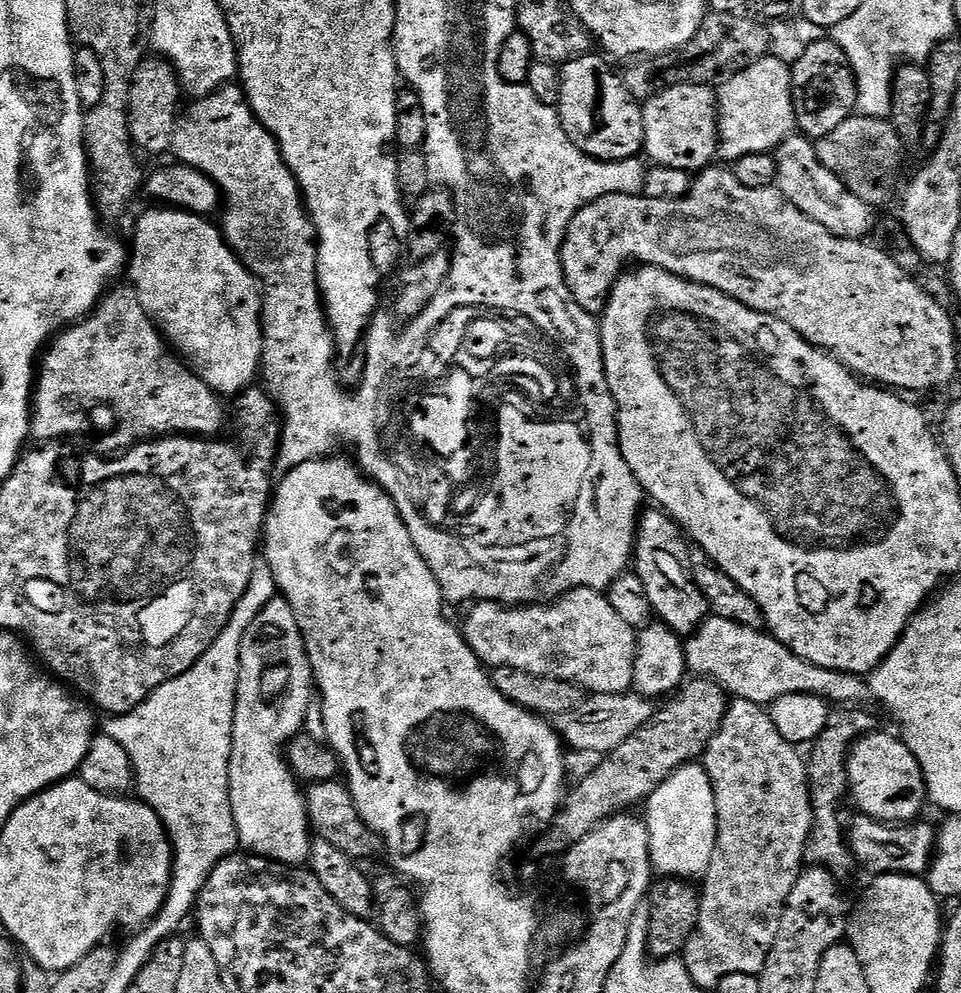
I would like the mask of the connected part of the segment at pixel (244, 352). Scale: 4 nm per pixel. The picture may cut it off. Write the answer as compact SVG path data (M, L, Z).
M156 207L160 208L146 213L136 224L132 248L130 244L131 287L161 336L191 365L200 380L221 397L235 397L249 387L261 371L262 304L254 277L226 243L219 227L211 228L207 219L187 210Z

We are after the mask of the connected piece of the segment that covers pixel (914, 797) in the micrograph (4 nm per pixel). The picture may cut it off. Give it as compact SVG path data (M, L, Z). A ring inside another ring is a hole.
M875 730L861 736L848 753L848 788L863 815L893 826L915 821L928 800L922 770L903 739Z

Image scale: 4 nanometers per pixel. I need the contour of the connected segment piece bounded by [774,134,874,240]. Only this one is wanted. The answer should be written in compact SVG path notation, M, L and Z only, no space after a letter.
M802 134L788 136L775 149L774 157L778 170L776 186L796 209L802 210L814 221L821 221L822 218L826 230L847 240L859 240L873 231L873 209L862 202L862 198L854 198L840 179L818 162L815 143L809 137Z

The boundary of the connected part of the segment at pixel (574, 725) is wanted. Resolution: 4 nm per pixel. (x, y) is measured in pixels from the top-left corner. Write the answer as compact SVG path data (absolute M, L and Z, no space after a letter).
M628 692L589 700L592 700L589 704L588 701L581 703L573 712L555 717L556 735L569 749L577 748L580 752L600 752L599 754L613 752L615 748L622 746L622 742L626 742L626 738L630 738L630 734L634 734L634 730L646 726L654 711L653 701L649 697Z

